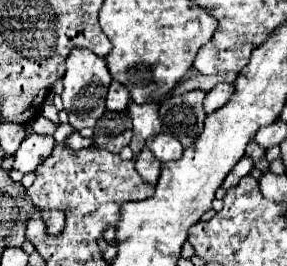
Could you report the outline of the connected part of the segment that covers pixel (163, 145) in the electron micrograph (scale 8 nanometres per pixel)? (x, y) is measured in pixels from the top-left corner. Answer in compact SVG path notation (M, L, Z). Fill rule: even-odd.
M160 133L160 135L156 135L154 139L148 139L146 147L148 147L162 163L180 159L180 157L182 157L182 151L184 151L184 147L180 145L180 141L174 139L172 135L166 135L166 133Z

